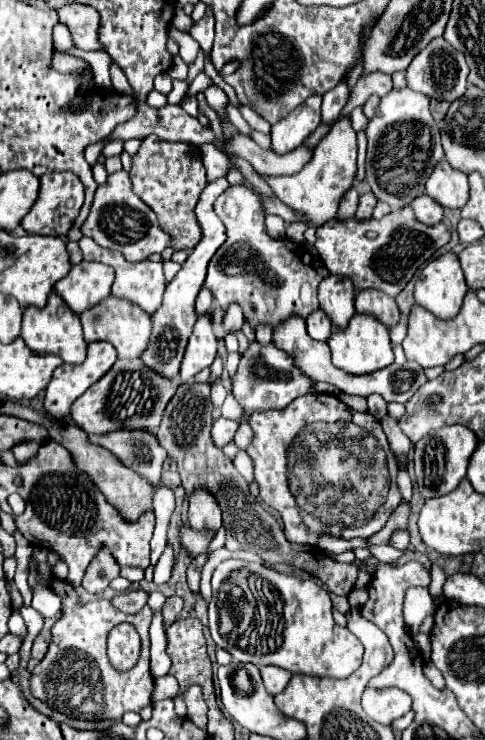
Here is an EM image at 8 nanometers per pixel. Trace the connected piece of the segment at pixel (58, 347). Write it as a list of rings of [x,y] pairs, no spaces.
[[[54,292],[48,296],[48,302],[44,308],[26,308],[24,310],[20,336],[32,352],[60,356],[66,364],[82,364],[86,358],[88,344],[82,336],[80,318]]]

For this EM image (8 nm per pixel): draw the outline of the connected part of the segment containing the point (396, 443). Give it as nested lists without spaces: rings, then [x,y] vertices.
[[[386,416],[384,422],[380,422],[380,424],[382,424],[384,434],[386,434],[388,442],[390,442],[390,450],[392,450],[392,454],[394,454],[394,458],[398,460],[398,458],[400,458],[400,452],[408,454],[410,448],[412,448],[412,442],[410,442],[410,440],[406,438],[406,434],[398,428],[396,420],[390,418],[390,416]]]

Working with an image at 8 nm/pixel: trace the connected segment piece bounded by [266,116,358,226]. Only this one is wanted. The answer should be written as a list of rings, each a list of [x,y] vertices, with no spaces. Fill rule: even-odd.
[[[340,116],[330,132],[320,140],[320,144],[314,148],[312,162],[304,166],[300,172],[292,176],[278,176],[278,178],[266,178],[278,200],[288,204],[290,208],[302,212],[308,216],[308,220],[316,226],[322,226],[324,222],[332,220],[338,212],[342,196],[352,188],[352,182],[356,178],[356,132],[352,128],[350,116]]]

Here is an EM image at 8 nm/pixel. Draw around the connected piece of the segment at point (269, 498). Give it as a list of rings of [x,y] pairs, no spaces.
[[[308,394],[302,398],[296,398],[292,404],[288,404],[284,410],[268,410],[268,412],[256,412],[250,418],[250,426],[254,430],[254,440],[248,446],[248,456],[254,462],[254,480],[260,490],[260,500],[278,510],[282,520],[284,520],[284,534],[290,542],[301,545],[315,546],[318,543],[318,536],[329,532],[320,520],[314,518],[312,514],[304,514],[296,502],[292,502],[292,492],[288,488],[288,446],[292,444],[292,430],[302,430],[304,426],[312,422],[350,422],[352,420],[352,410],[338,400],[334,394]]]

